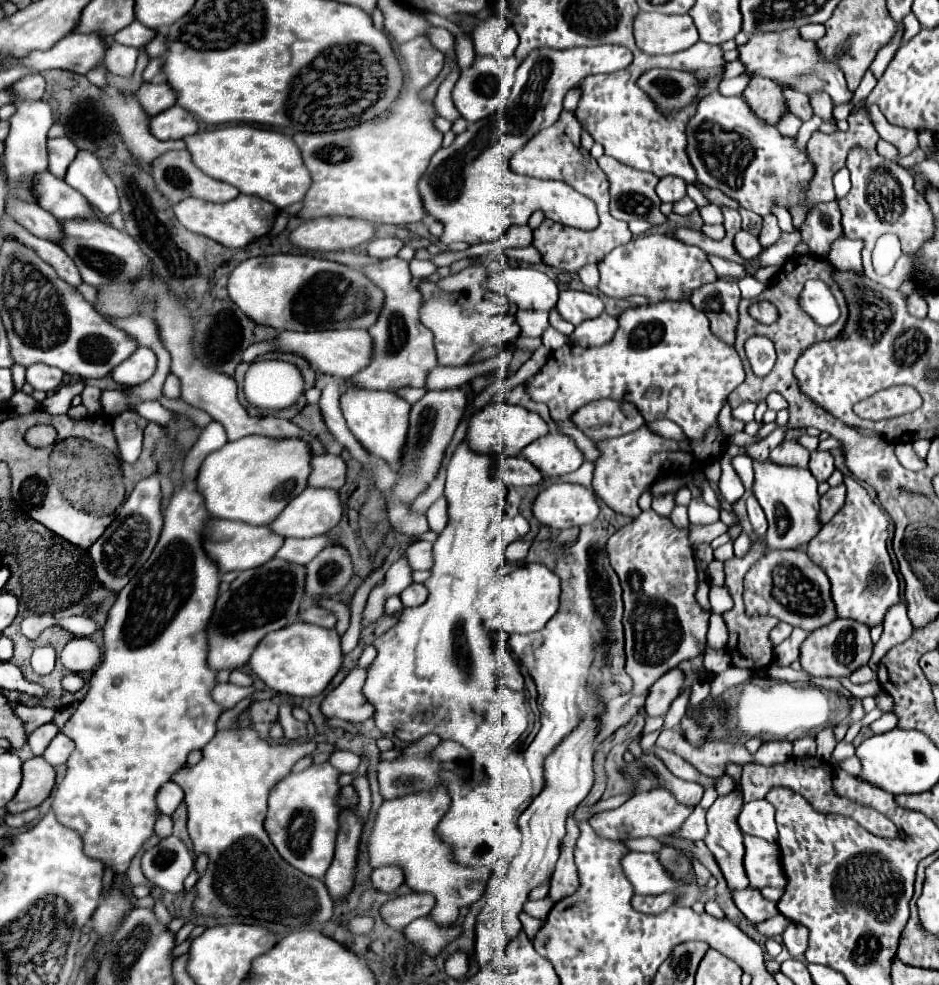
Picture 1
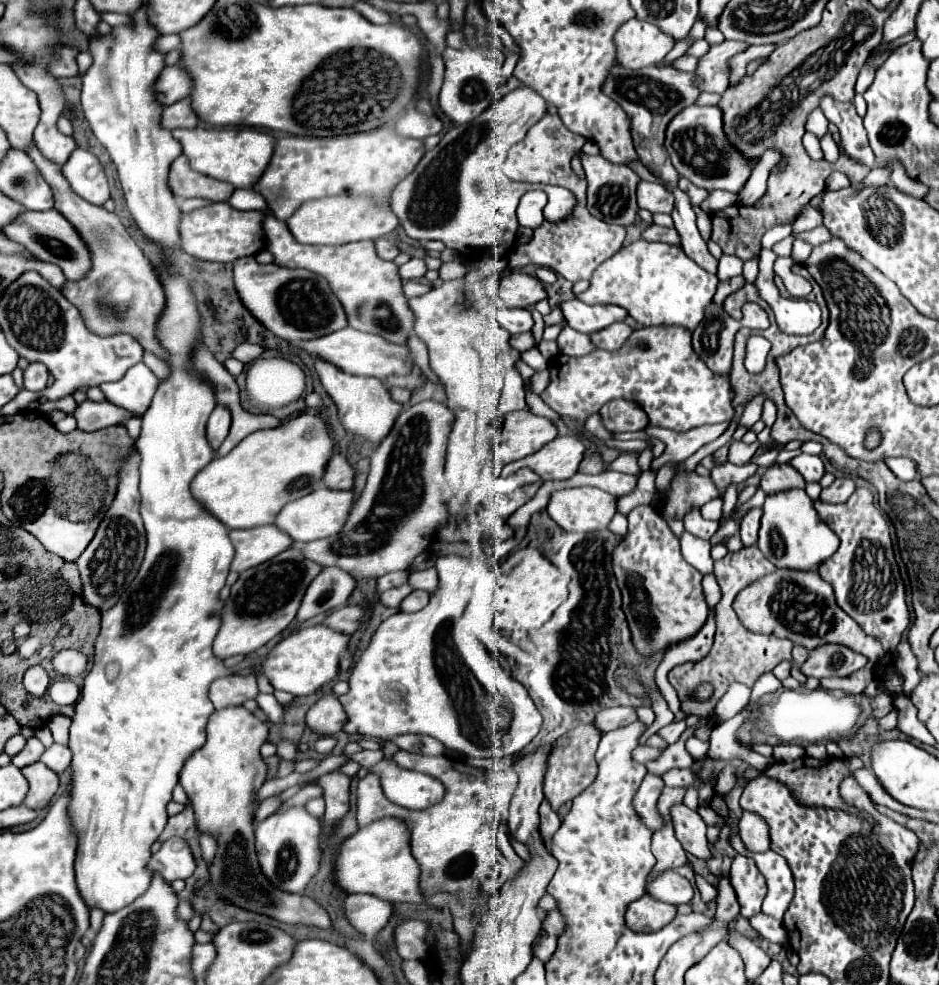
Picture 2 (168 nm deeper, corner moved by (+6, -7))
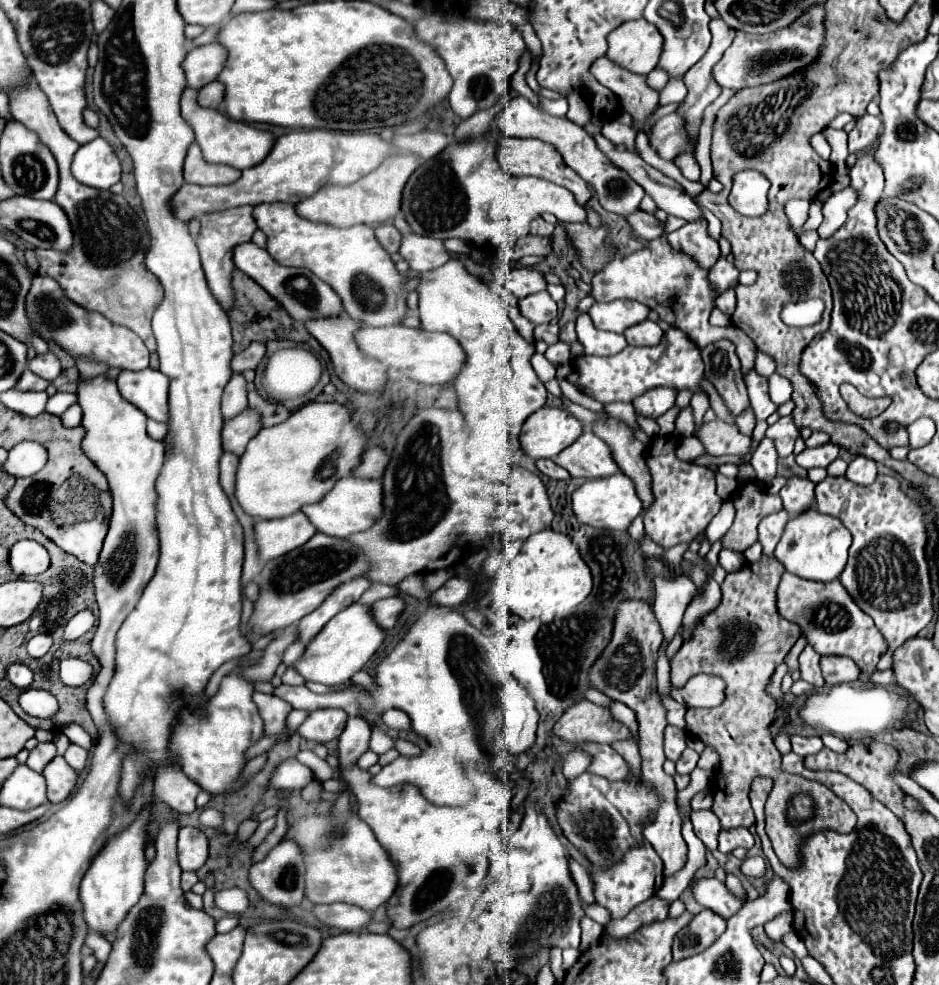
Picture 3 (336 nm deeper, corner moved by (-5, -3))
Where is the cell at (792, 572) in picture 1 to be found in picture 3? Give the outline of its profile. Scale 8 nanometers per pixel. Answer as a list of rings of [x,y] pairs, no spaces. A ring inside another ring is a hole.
[[[784,573],[778,585],[776,607],[780,617],[800,627],[808,645],[812,645],[820,655],[846,655],[854,659],[866,675],[874,671],[880,657],[888,651],[888,643],[876,629],[874,621],[852,601],[852,597],[838,579],[822,583],[800,579],[792,573]]]

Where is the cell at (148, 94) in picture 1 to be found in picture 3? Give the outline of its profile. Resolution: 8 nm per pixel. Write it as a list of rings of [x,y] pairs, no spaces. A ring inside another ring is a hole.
[[[218,43],[192,49],[182,63],[186,75],[186,87],[202,89],[204,85],[212,83],[222,71],[224,61],[226,61],[226,51]]]

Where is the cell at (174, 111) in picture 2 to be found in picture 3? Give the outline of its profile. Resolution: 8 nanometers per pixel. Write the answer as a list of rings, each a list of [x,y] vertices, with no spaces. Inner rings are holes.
[[[212,81],[204,85],[204,89],[198,91],[198,105],[208,107],[208,109],[220,109],[222,107],[222,97],[224,97],[224,87],[218,81]]]

